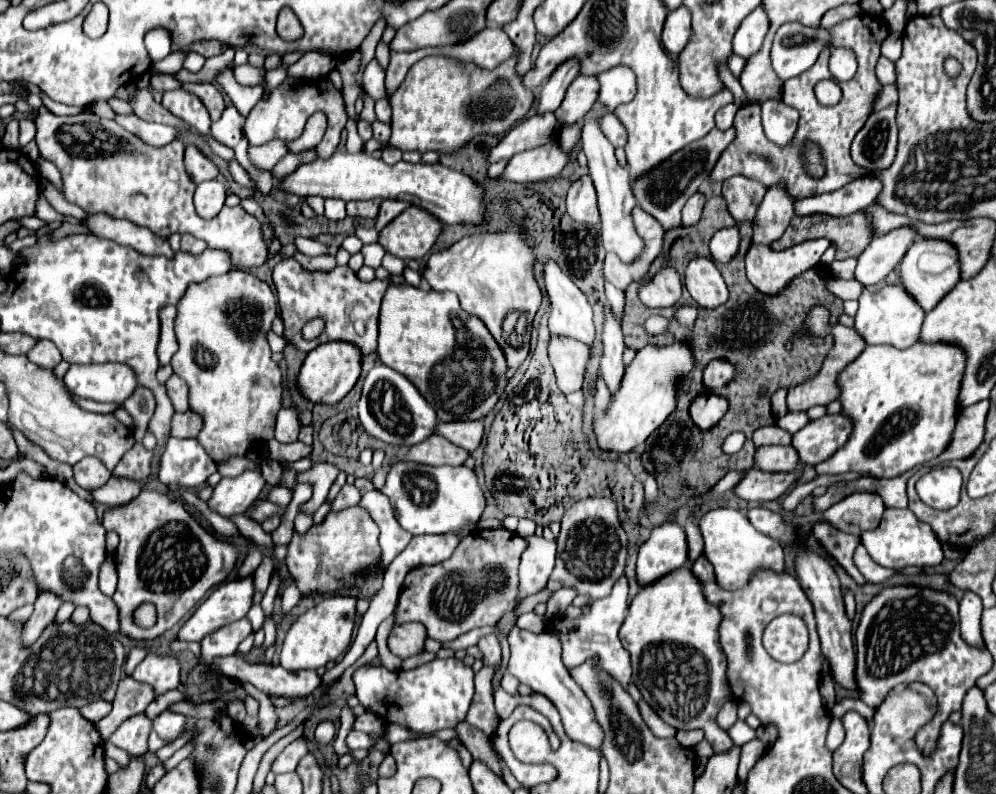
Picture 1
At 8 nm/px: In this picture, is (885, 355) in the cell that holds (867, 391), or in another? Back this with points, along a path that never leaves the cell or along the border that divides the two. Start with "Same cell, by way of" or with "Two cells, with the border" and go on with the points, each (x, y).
Same cell, by way of (878, 373)

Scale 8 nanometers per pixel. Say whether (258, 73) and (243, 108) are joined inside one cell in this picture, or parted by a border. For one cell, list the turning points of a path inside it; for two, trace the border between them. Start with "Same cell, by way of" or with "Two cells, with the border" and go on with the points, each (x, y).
Two cells, with the border (233, 71), (234, 78), (236, 79), (236, 82), (238, 82), (238, 84), (249, 87), (261, 86)

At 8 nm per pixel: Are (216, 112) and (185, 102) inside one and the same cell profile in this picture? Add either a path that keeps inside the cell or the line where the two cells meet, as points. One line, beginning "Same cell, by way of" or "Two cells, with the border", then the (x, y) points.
Two cells, with the border (181, 87), (183, 91), (191, 92), (202, 100), (213, 122)

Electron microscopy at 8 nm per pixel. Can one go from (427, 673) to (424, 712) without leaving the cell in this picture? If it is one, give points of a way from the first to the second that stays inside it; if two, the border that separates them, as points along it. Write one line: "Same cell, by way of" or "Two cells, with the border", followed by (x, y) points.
Same cell, by way of (428, 693)

